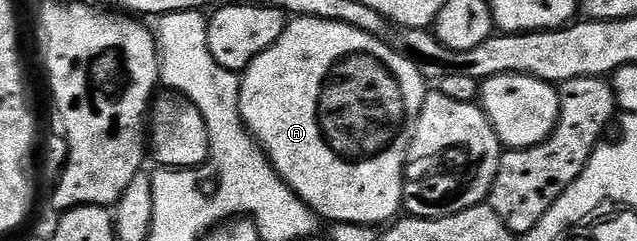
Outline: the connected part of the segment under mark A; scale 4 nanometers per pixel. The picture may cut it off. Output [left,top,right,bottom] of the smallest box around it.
[239,18,427,225]

